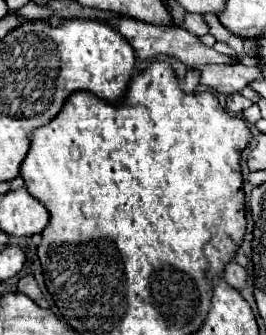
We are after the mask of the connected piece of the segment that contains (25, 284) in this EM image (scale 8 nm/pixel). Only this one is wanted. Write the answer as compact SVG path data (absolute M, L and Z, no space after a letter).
M24 275L20 281L18 281L18 293L22 295L28 295L32 301L40 301L42 299L42 291L40 287L36 285L36 279L32 275Z

